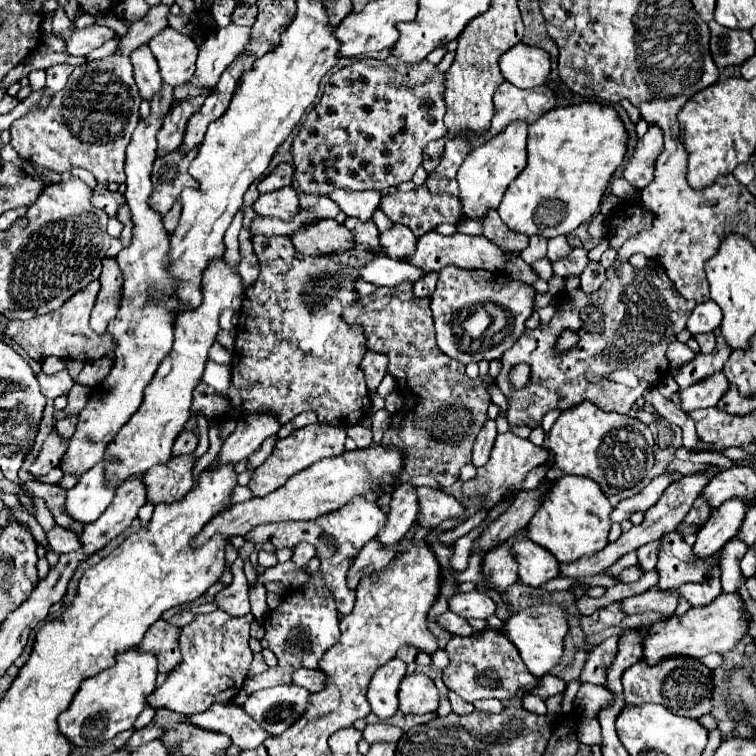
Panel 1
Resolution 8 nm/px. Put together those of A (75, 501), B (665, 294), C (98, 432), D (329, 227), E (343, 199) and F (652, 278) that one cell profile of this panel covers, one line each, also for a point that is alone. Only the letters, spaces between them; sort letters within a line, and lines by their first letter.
A
B F
C
D
E

